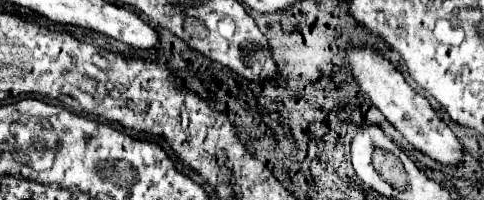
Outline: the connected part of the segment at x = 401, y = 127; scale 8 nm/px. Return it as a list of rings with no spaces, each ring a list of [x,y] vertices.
[[[350,47],[346,51],[346,59],[352,67],[354,79],[360,85],[360,89],[372,99],[372,105],[406,137],[408,143],[412,143],[418,151],[442,165],[456,167],[464,163],[464,147],[458,141],[458,137],[446,123],[442,123],[438,113],[430,107],[428,99],[418,95],[388,59],[384,59],[372,47]]]

